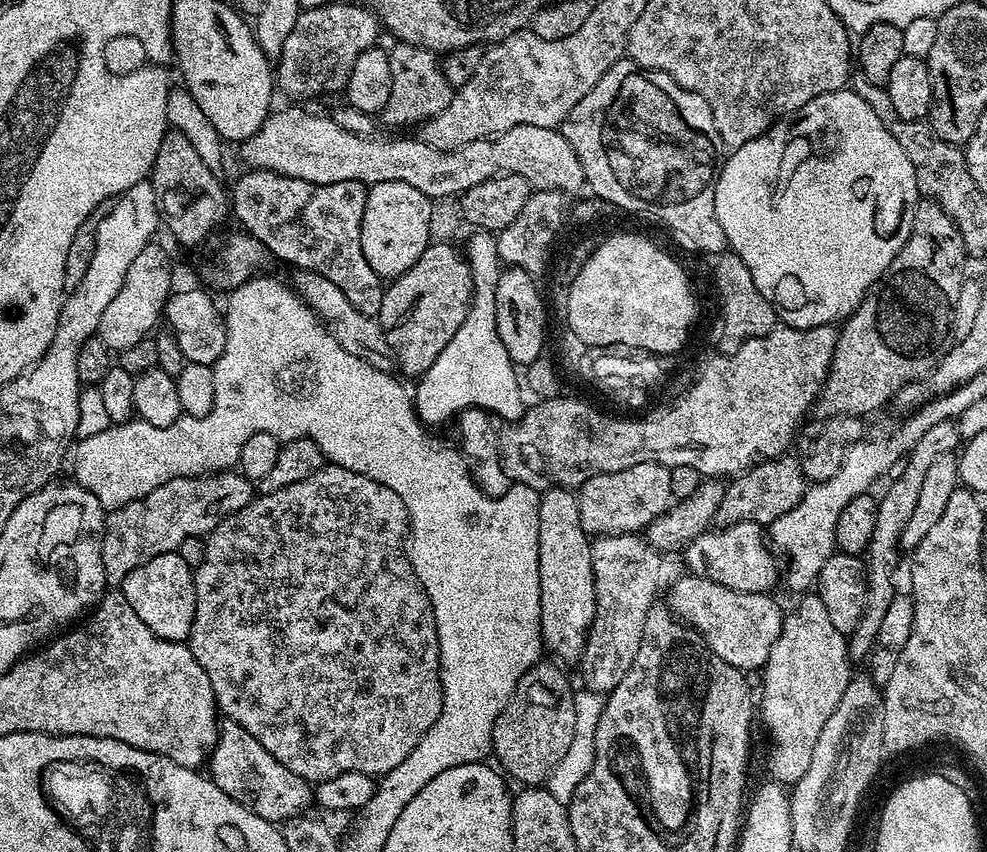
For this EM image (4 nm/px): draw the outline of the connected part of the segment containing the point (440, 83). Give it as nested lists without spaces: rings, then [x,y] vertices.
[[[396,42],[393,45],[393,48],[387,49],[390,74],[392,75],[390,102],[386,102],[382,119],[386,123],[400,128],[396,130],[404,130],[407,129],[404,128],[407,124],[420,126],[431,116],[442,114],[442,110],[446,110],[446,106],[450,106],[454,89],[452,83],[446,78],[437,53],[413,44]]]

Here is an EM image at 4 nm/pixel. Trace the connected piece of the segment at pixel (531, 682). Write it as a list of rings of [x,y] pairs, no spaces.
[[[541,659],[522,674],[510,702],[506,702],[502,714],[498,714],[492,723],[491,755],[494,760],[496,756],[495,763],[509,777],[512,775],[520,786],[540,786],[547,782],[554,766],[562,762],[570,741],[574,739],[576,692],[563,672],[565,669],[547,659]]]

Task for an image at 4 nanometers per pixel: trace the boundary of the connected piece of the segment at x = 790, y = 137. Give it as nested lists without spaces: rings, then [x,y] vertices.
[[[841,90],[822,94],[806,106],[793,112],[790,119],[776,121],[768,131],[758,138],[746,142],[735,149],[728,161],[723,161],[716,178],[714,194],[714,210],[718,214],[718,222],[722,222],[722,230],[726,230],[728,247],[746,262],[750,270],[750,278],[754,278],[754,286],[762,290],[762,298],[766,298],[774,306],[779,323],[789,328],[813,328],[823,324],[835,325],[852,315],[853,310],[864,300],[864,295],[880,280],[882,273],[894,262],[898,250],[906,242],[910,230],[914,226],[914,210],[921,199],[920,187],[916,185],[914,166],[910,166],[910,158],[906,158],[906,150],[898,146],[894,134],[878,118],[874,110],[859,94],[851,90]]]

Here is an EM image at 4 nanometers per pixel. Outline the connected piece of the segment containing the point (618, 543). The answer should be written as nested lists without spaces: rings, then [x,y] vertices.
[[[623,532],[617,536],[597,535],[592,540],[590,562],[594,562],[594,594],[596,595],[596,613],[594,622],[588,631],[588,641],[584,647],[582,665],[584,680],[593,692],[607,694],[626,678],[626,670],[634,666],[634,657],[638,655],[638,646],[642,646],[642,630],[646,630],[646,614],[657,603],[656,591],[660,588],[661,553],[657,552],[643,535]]]

